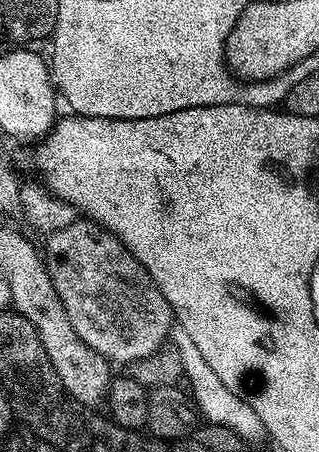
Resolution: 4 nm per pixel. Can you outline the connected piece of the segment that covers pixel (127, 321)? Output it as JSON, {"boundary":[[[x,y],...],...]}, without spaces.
{"boundary":[[[101,227],[78,228],[45,234],[44,256],[52,287],[56,287],[60,303],[64,303],[76,335],[115,366],[129,367],[164,344],[162,292],[148,275],[144,263],[112,231]]]}

